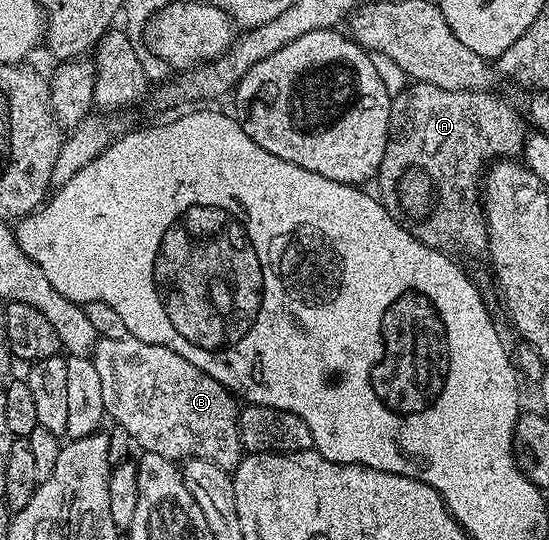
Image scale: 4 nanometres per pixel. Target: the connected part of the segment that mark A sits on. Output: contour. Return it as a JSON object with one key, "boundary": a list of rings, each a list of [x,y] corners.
{"boundary":[[[410,83],[390,102],[390,138],[378,168],[377,192],[383,207],[400,218],[402,226],[420,243],[443,251],[485,250],[488,238],[480,200],[482,178],[491,163],[517,158],[523,149],[522,117],[494,91],[444,91],[432,83]]]}

